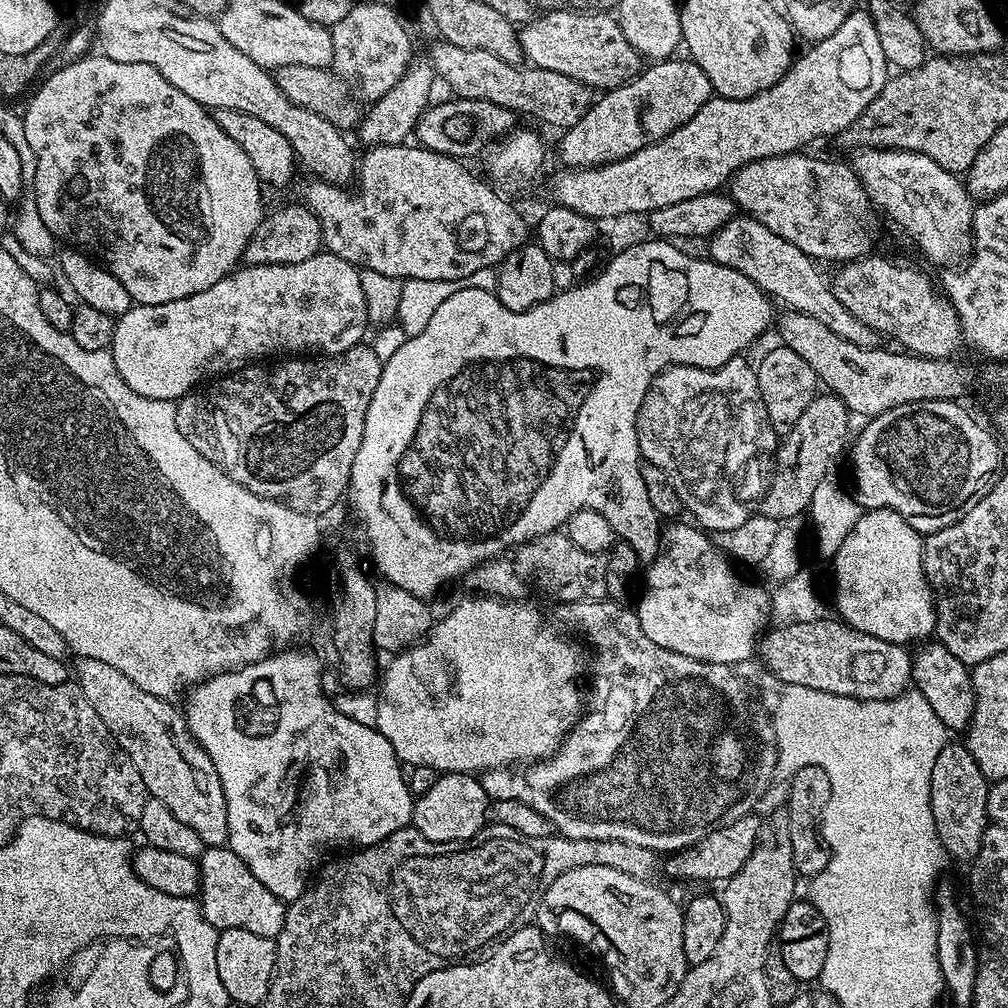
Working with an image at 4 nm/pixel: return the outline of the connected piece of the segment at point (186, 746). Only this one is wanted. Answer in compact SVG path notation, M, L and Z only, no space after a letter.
M76 656L74 664L74 683L86 694L86 702L94 706L98 718L106 722L106 730L118 742L118 746L128 755L130 762L142 774L142 782L146 786L149 797L164 803L174 815L179 818L190 830L198 833L205 846L218 848L228 843L228 802L222 790L222 778L218 778L218 770L214 770L214 762L210 762L210 754L194 738L188 728L188 717L180 712L165 697L155 696L142 686L138 686L122 670L110 666L110 662L98 662L98 658Z

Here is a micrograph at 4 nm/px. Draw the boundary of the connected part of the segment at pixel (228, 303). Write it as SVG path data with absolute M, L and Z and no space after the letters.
M321 250L306 258L306 262L237 267L230 275L214 282L210 290L202 290L202 294L190 298L178 298L178 302L136 304L115 321L110 347L114 366L118 366L118 374L122 374L130 390L151 400L176 402L205 378L234 372L245 364L271 357L268 356L271 352L288 354L291 348L300 347L313 348L316 354L336 356L361 343L365 339L364 331L370 328L361 273L361 269L346 262L346 258Z

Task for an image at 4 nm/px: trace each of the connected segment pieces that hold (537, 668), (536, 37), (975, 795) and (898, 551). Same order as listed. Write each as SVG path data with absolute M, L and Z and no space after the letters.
M472 594L467 597L469 600L464 600L461 604L456 604L452 609L449 610L448 616L444 616L435 621L431 628L431 631L427 636L424 637L419 643L413 645L410 648L404 649L404 651L399 651L391 657L392 660L388 664L388 669L383 669L382 679L378 684L378 720L376 727L379 728L380 733L386 738L386 742L390 742L390 746L394 746L396 751L396 757L408 766L430 766L438 774L443 774L445 772L466 772L469 774L483 774L489 772L492 768L506 768L509 766L519 765L521 762L535 762L537 760L542 760L546 756L551 756L553 752L559 748L560 743L564 740L565 736L572 731L573 726L576 725L576 721L580 719L582 715L582 692L580 696L580 671L585 671L586 664L580 661L580 648L572 640L567 640L564 636L559 636L550 625L544 621L544 616L536 608L531 608L531 603L528 602L517 602L516 600L502 600L494 596L486 596L483 594Z
M548 12L539 16L529 20L518 32L520 51L529 65L566 74L593 90L617 88L641 71L641 57L626 40L615 15L607 16L604 12Z
M967 743L945 744L930 774L930 806L940 845L951 859L953 856L956 860L970 862L978 854L982 846L982 834L990 823L986 810L989 787L990 781L982 774L982 770L978 770L978 762L974 762L974 754L970 754Z
M889 508L861 511L854 530L846 534L846 542L838 546L836 555L830 560L832 576L836 579L839 619L856 631L905 646L911 645L911 640L927 641L936 631L936 601L924 577L924 542L921 533L916 533L908 524L911 524L909 517Z

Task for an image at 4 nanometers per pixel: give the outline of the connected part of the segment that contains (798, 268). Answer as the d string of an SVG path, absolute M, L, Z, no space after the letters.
M737 214L726 222L712 236L707 237L707 255L716 263L738 270L746 274L769 297L781 300L793 312L810 314L810 318L818 318L822 326L834 330L838 338L846 338L846 342L854 342L854 346L874 348L881 343L882 337L879 332L866 326L832 292L831 283L819 272L817 261L811 256L802 254L794 242L786 242L786 238L778 238L774 230L766 230L762 222L758 222L753 216Z

